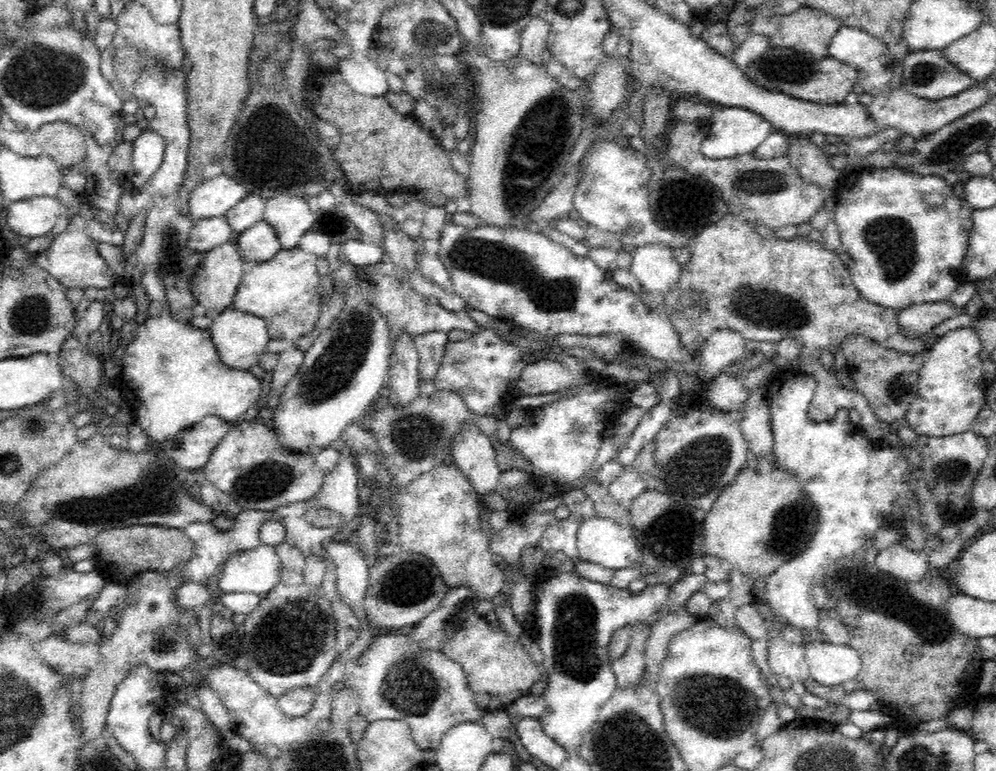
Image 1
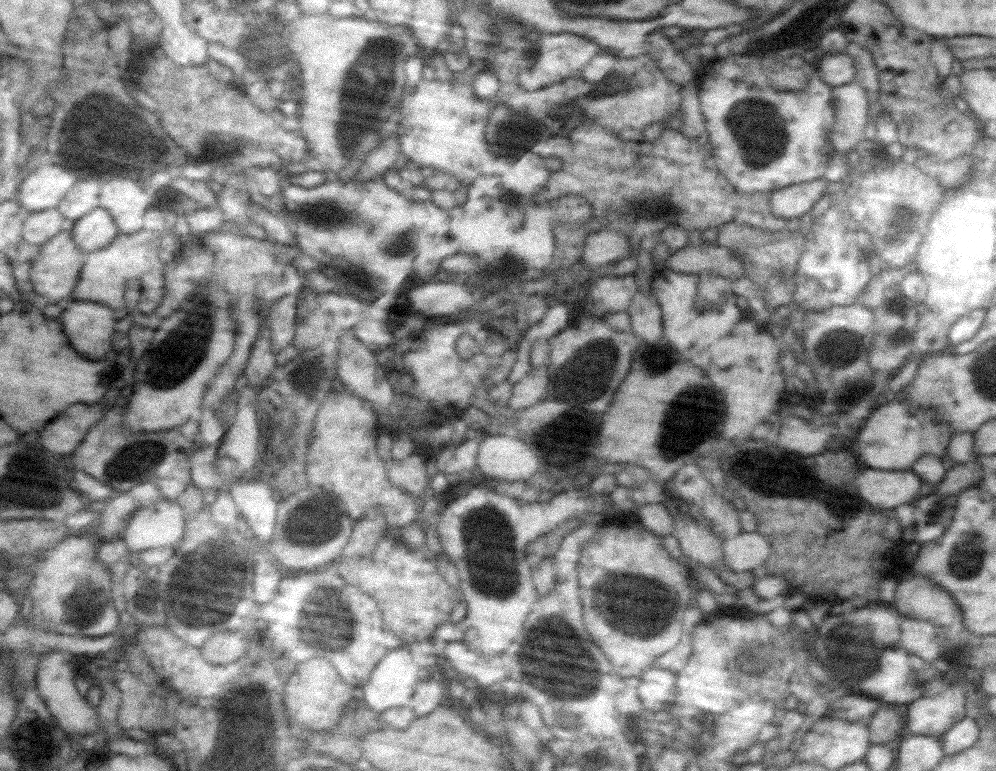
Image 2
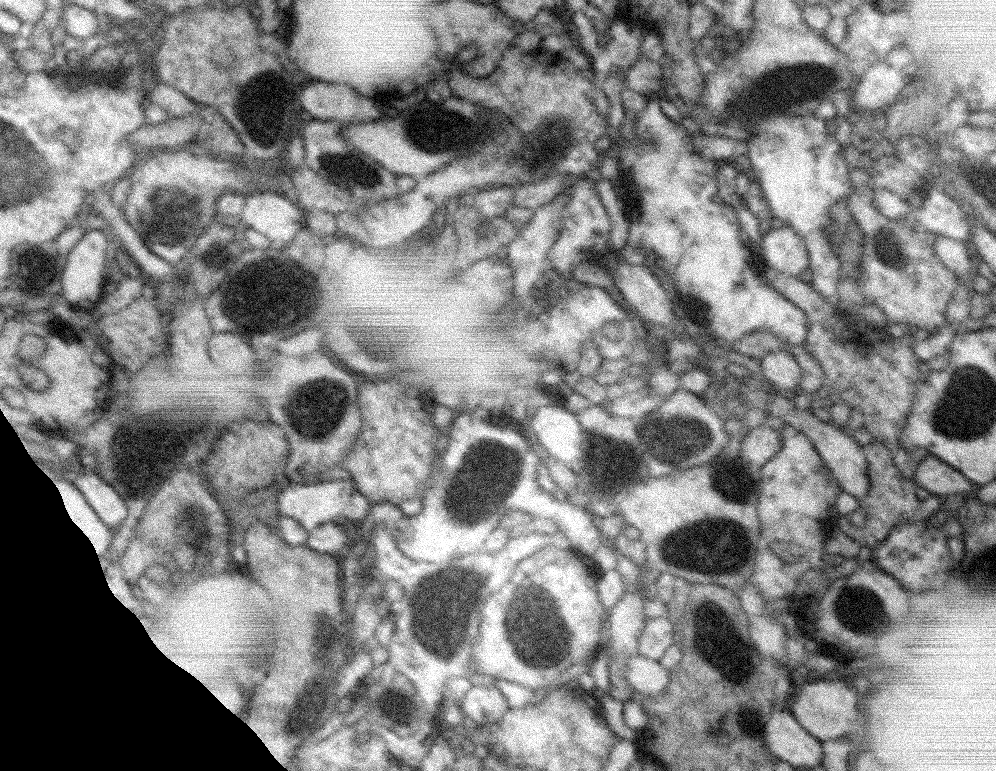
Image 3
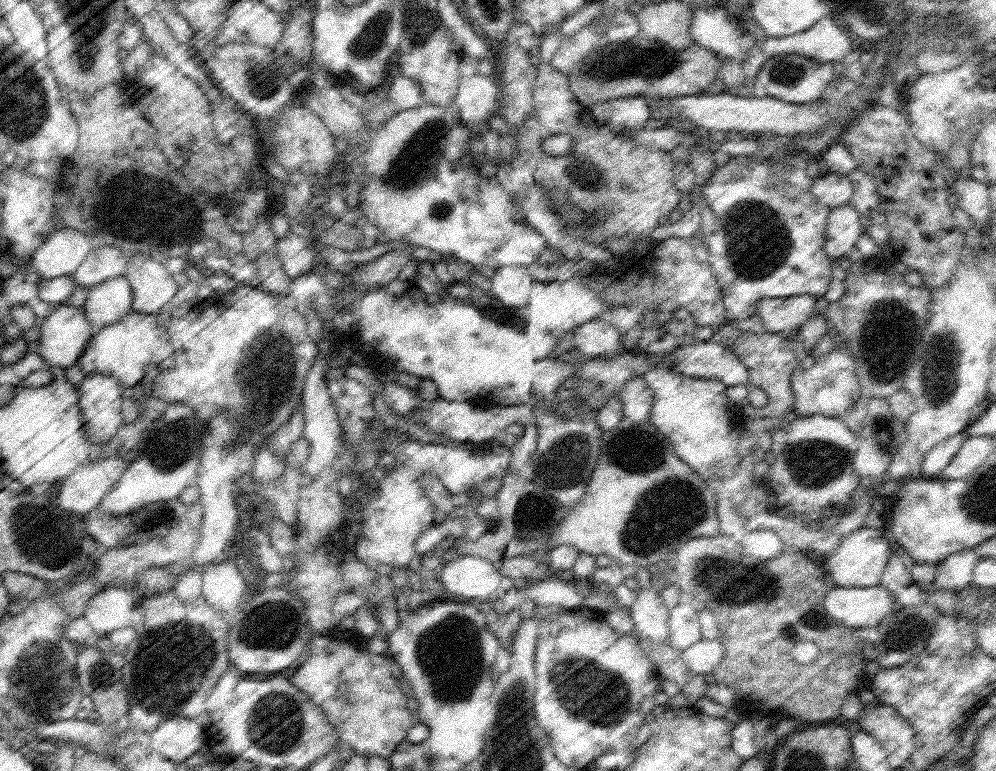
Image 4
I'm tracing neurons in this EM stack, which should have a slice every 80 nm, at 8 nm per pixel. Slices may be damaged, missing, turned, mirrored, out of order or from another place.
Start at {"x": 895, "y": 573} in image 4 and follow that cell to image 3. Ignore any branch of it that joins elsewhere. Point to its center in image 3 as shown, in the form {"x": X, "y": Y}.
{"x": 837, "y": 751}

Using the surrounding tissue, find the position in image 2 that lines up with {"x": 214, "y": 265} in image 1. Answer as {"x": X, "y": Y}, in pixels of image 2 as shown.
{"x": 56, "y": 253}

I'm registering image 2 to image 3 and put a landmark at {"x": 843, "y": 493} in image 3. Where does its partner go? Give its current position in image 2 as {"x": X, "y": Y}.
{"x": 739, "y": 283}

